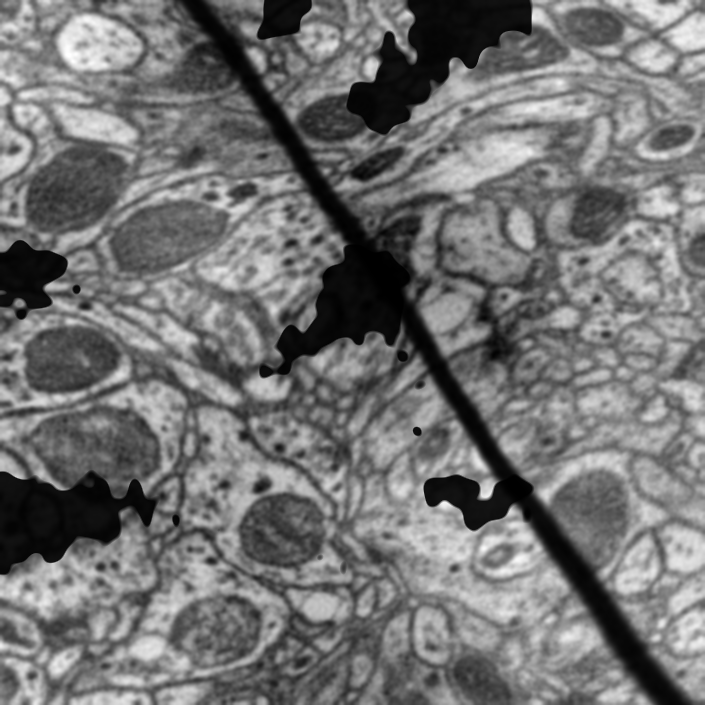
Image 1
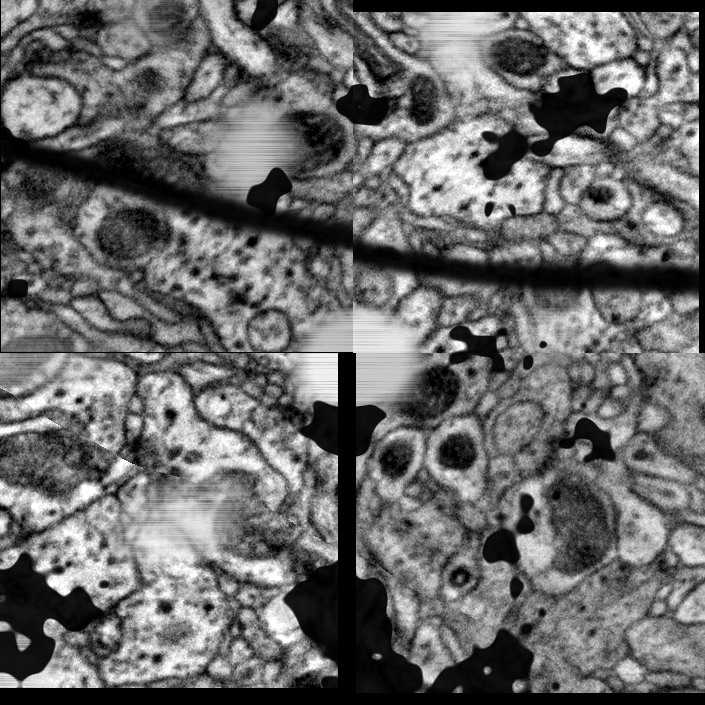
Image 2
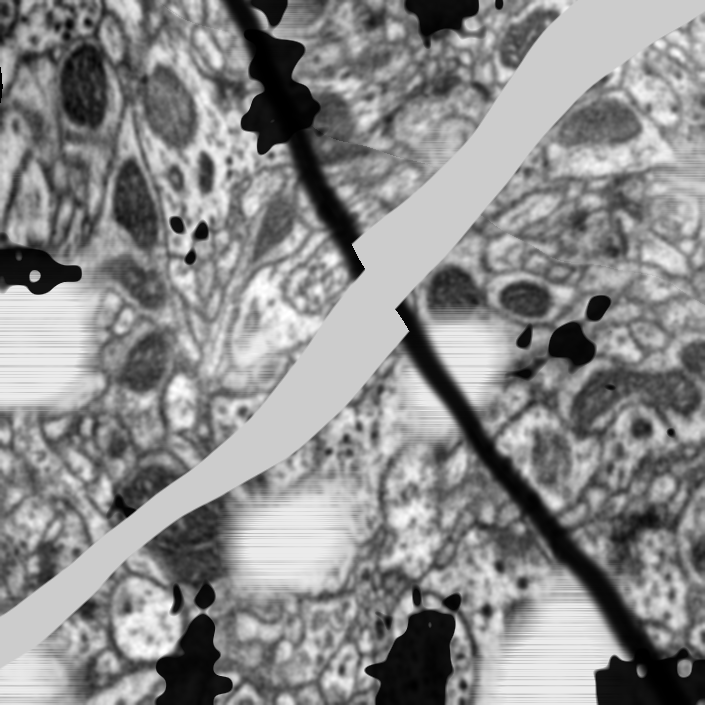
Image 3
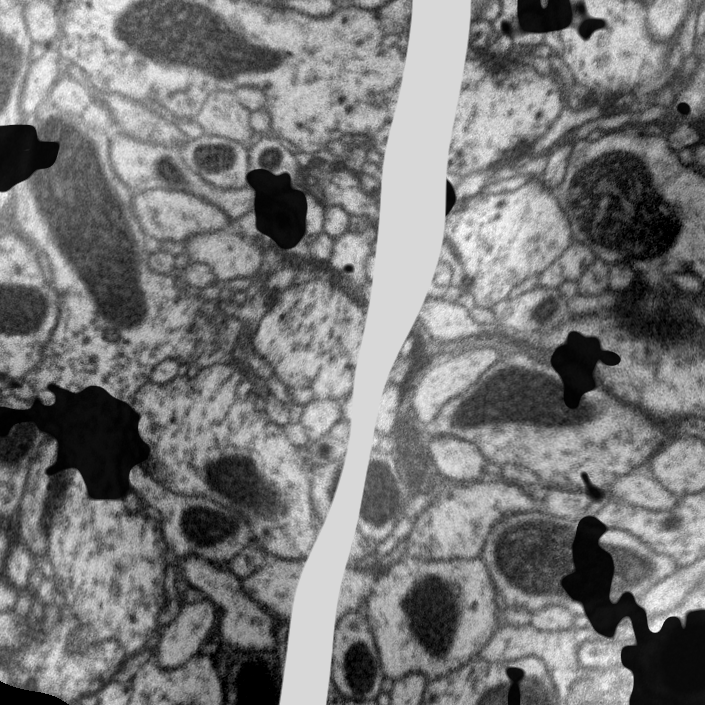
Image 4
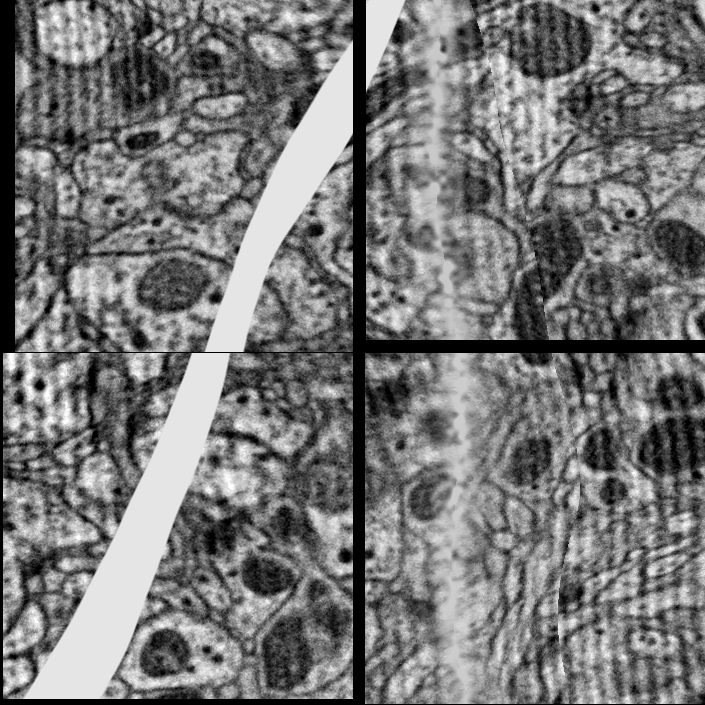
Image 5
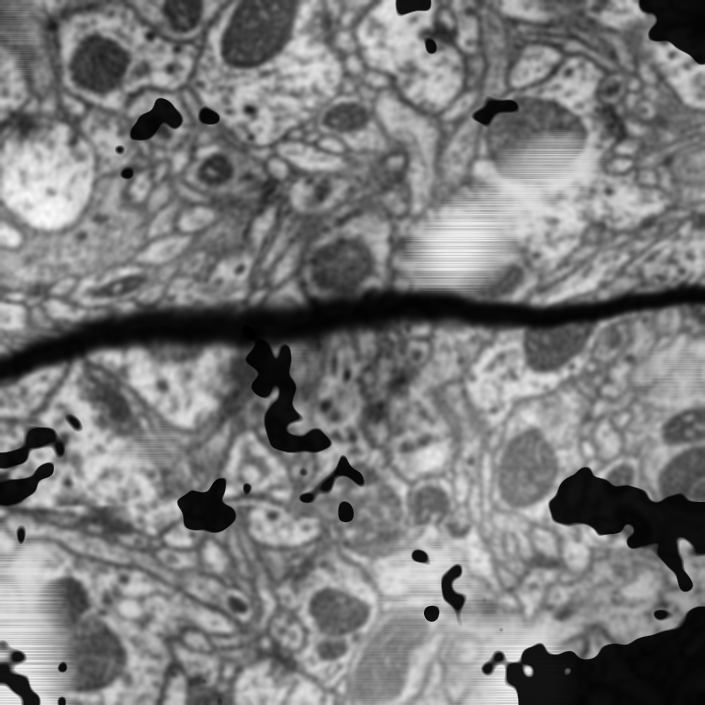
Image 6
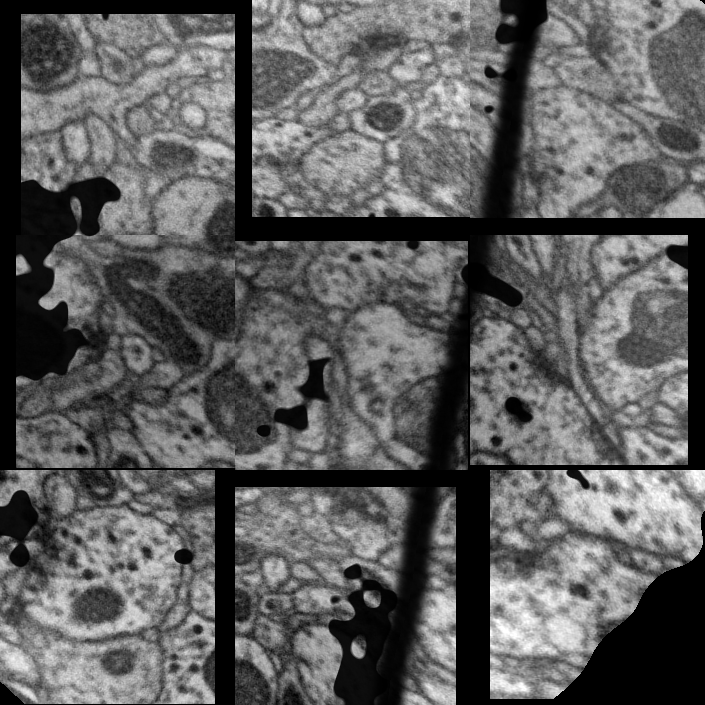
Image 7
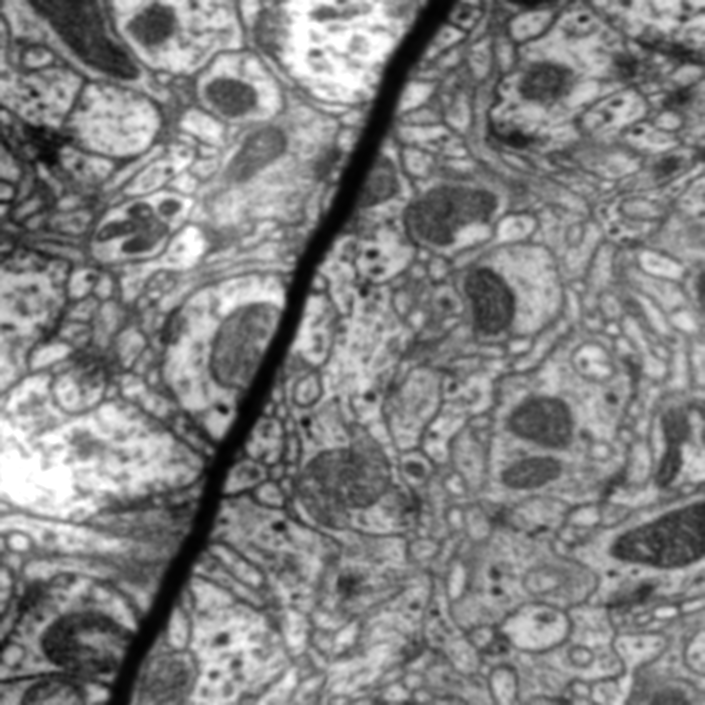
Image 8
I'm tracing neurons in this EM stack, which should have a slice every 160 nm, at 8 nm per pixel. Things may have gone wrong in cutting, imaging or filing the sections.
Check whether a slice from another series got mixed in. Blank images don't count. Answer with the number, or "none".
4

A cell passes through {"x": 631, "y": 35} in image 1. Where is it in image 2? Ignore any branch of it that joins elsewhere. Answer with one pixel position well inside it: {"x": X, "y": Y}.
{"x": 521, "y": 58}

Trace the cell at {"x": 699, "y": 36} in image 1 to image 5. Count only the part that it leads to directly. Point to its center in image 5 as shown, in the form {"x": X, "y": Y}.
{"x": 540, "y": 82}

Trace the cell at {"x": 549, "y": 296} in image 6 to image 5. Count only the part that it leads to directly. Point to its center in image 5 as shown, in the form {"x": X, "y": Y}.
{"x": 608, "y": 161}

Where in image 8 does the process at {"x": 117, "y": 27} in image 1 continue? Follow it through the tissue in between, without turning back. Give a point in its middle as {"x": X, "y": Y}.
{"x": 119, "y": 124}

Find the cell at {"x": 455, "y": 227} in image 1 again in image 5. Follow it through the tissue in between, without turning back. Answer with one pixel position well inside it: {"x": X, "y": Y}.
{"x": 476, "y": 256}

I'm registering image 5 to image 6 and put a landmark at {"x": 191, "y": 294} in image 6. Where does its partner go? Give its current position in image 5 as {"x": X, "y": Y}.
{"x": 181, "y": 168}

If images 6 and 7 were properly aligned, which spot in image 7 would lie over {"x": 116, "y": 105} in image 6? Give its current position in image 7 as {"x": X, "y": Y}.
{"x": 254, "y": 652}

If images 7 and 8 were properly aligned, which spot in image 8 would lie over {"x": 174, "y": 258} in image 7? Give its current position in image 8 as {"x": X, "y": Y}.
{"x": 492, "y": 224}

